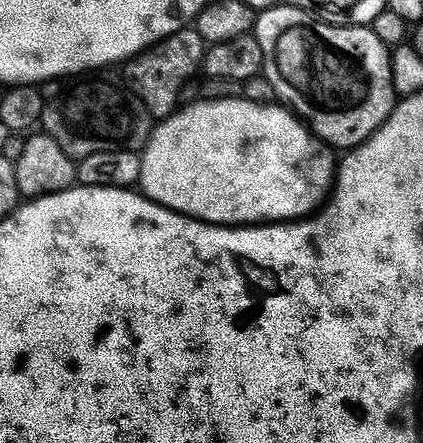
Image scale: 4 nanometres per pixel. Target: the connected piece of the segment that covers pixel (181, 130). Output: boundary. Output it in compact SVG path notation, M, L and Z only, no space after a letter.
M225 96L223 100L199 98L194 103L181 105L169 116L159 119L153 125L150 136L146 139L146 146L141 149L140 155L142 165L138 175L138 184L142 195L173 212L190 216L194 220L203 220L206 224L221 224L223 226L253 226L255 224L293 222L303 219L322 207L324 201L331 195L336 175L335 153L323 144L289 107L278 102L262 103L247 100L242 96Z

